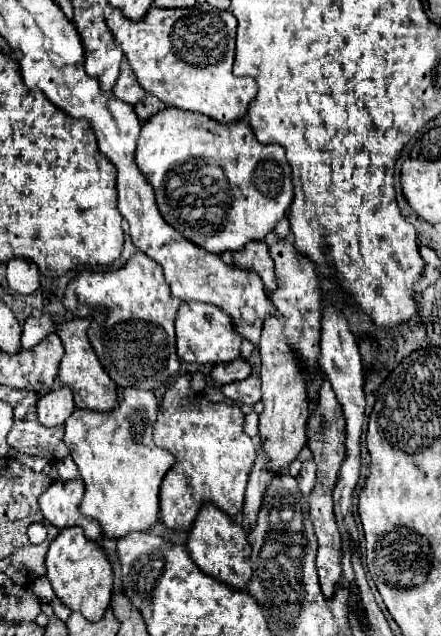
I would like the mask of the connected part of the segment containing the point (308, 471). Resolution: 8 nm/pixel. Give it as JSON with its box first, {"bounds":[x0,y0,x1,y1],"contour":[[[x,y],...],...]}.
{"bounds":[297,460,315,496],"contour":[[[313,460],[303,462],[303,468],[301,468],[299,476],[297,476],[297,484],[299,484],[299,488],[301,488],[301,492],[305,496],[311,494],[313,486],[315,486],[315,462]]]}

